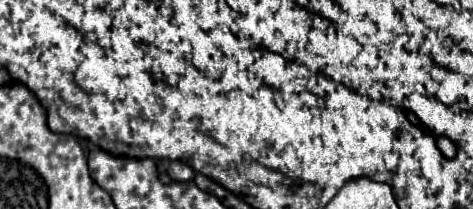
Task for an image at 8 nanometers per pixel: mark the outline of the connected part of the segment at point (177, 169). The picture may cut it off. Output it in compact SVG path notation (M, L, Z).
M173 161L169 167L169 177L175 181L191 181L193 175L195 175L195 171L183 161Z

